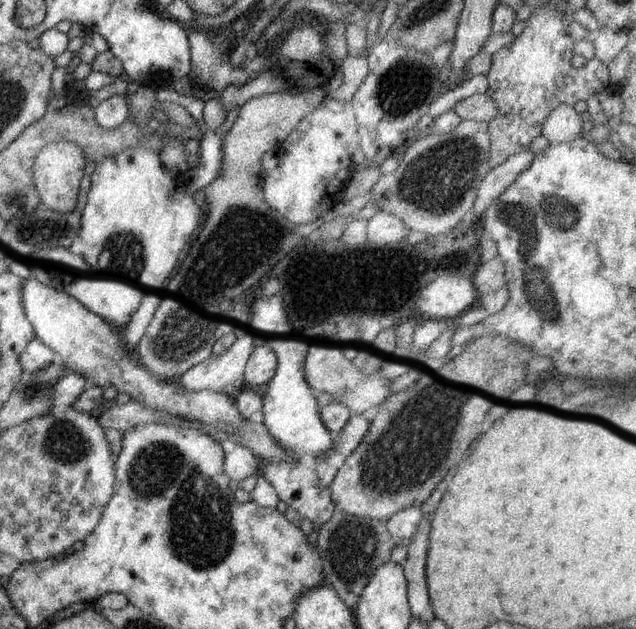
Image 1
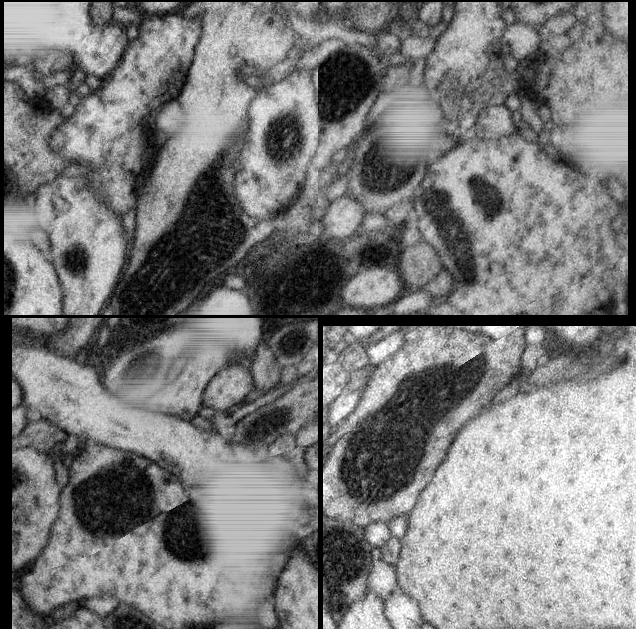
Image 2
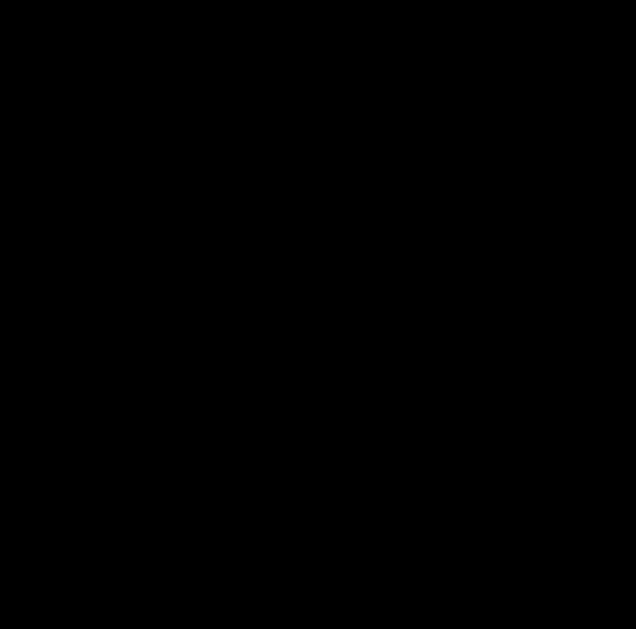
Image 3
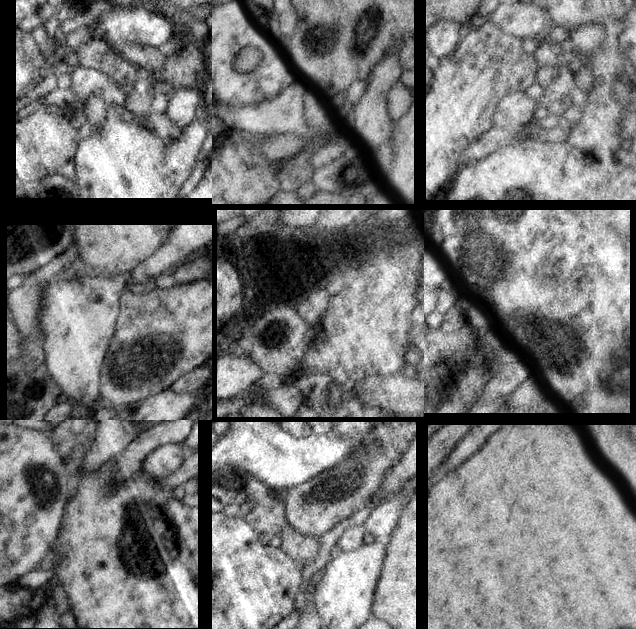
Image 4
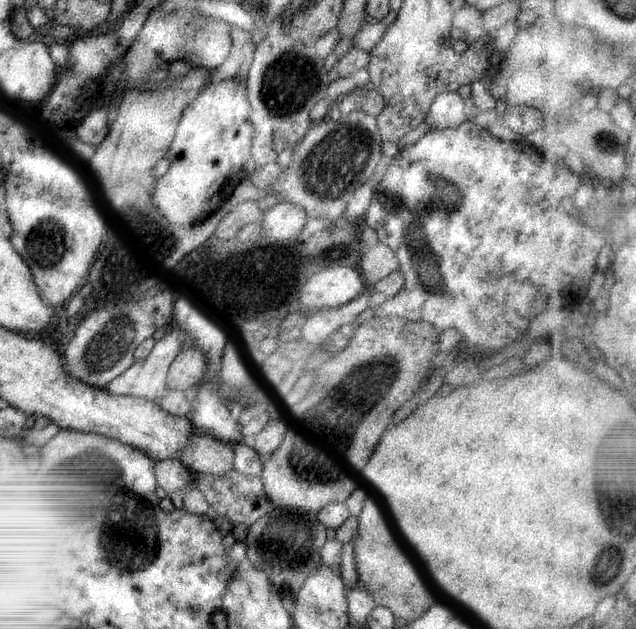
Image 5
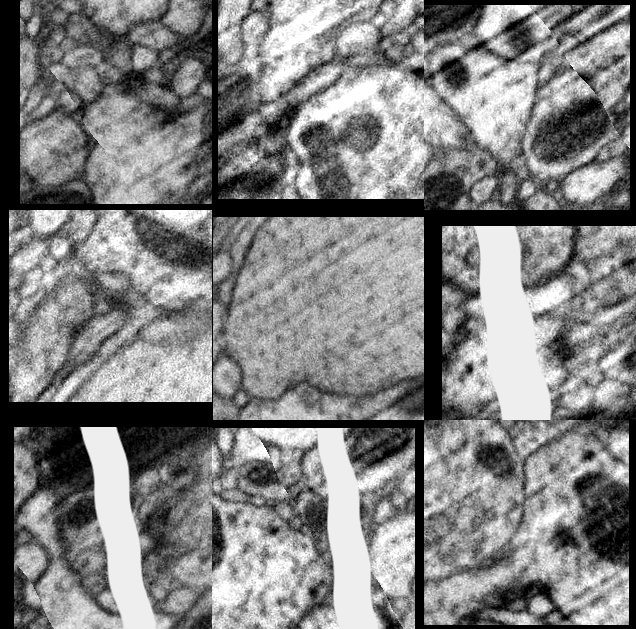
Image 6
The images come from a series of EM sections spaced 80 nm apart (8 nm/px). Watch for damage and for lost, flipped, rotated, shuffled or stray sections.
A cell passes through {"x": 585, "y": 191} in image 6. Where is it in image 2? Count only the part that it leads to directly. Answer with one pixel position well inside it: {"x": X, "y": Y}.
{"x": 184, "y": 397}

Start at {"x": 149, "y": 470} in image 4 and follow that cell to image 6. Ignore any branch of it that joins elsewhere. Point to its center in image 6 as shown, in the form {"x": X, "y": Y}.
{"x": 624, "y": 447}

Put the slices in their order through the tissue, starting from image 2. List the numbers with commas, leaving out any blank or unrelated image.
2, 5, 1, 6, 4

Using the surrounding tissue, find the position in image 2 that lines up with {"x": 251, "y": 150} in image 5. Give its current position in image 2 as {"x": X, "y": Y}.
{"x": 312, "y": 153}

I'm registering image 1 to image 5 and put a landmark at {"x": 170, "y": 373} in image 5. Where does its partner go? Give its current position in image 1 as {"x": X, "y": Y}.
{"x": 249, "y": 366}

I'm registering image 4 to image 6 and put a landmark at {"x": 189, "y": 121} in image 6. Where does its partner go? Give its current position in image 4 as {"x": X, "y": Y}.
{"x": 183, "y": 150}

